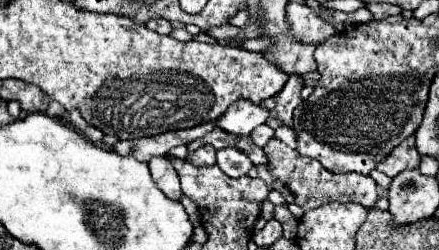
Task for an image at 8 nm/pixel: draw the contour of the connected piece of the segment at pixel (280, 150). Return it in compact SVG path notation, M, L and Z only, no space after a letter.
M275 136L265 144L263 150L267 156L267 168L273 178L273 190L277 190L285 198L285 202L293 202L293 204L301 206L303 210L311 210L321 204L333 202L333 200L335 202L355 202L365 208L373 208L377 202L377 184L371 176L351 174L351 172L349 174L331 174L321 166L321 162L301 156L297 150L289 148L285 142L281 142Z

